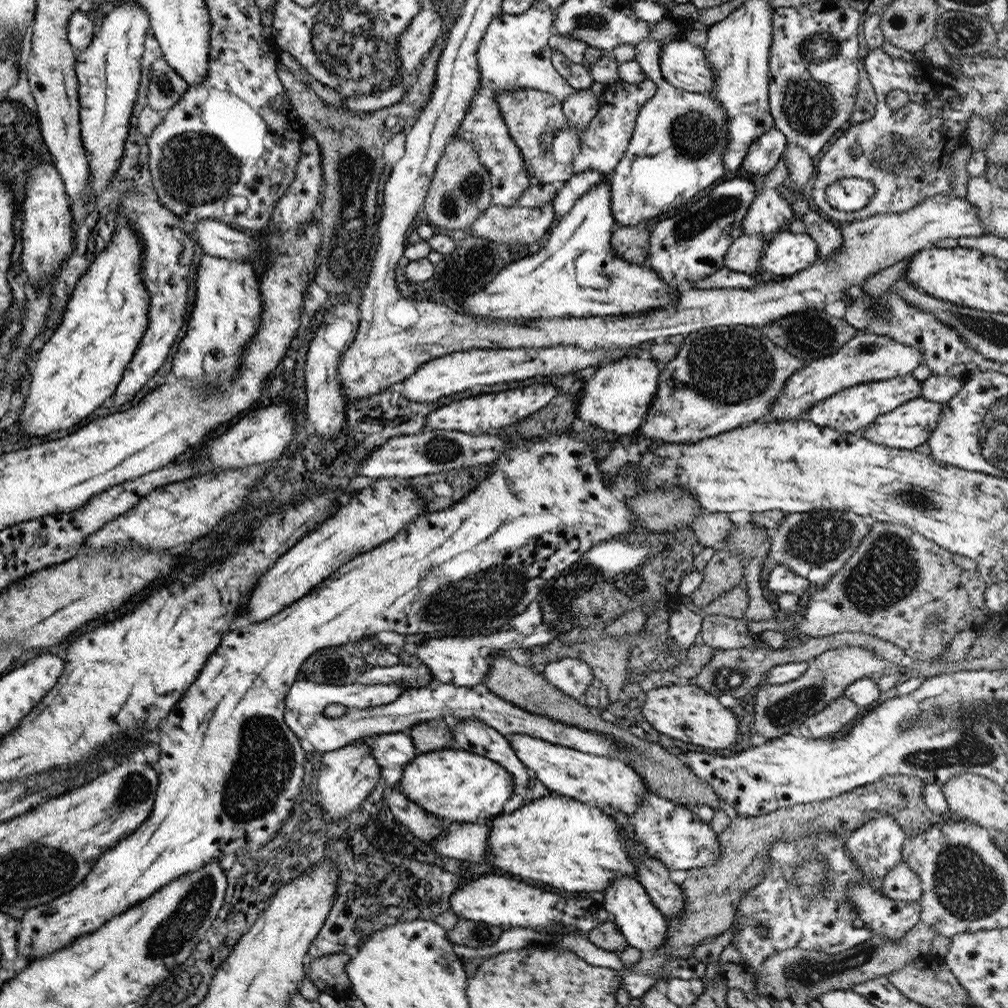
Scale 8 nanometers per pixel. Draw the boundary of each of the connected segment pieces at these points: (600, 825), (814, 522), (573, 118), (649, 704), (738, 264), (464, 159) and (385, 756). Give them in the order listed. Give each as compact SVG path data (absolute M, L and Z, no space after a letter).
M540 796L522 805L511 815L497 815L488 820L491 855L484 863L506 870L509 876L521 876L560 888L566 892L604 892L606 887L619 876L637 878L637 866L625 851L625 838L619 826L598 807L560 796Z
M816 509L810 512L787 513L782 519L776 534L769 538L769 551L767 556L776 564L785 566L798 576L808 579L813 587L818 587L828 582L844 565L845 562L856 552L860 541L868 534L870 524L862 521L862 516L845 510Z
M591 87L577 89L562 102L563 113L566 115L569 127L574 127L578 132L588 126L600 107L600 100L594 96Z
M677 683L668 687L647 688L642 715L661 734L709 748L711 752L729 753L738 742L739 725L735 712L724 707L718 698L697 685Z
M754 235L738 237L730 246L725 257L725 266L734 272L753 274L760 264L766 239Z
M454 139L447 143L442 153L433 180L429 186L423 211L426 221L432 222L436 229L465 230L470 228L476 217L490 210L491 181L487 169L480 164L479 152L475 146L464 139Z
M407 732L374 735L371 739L371 753L381 768L401 768L415 756L416 747Z

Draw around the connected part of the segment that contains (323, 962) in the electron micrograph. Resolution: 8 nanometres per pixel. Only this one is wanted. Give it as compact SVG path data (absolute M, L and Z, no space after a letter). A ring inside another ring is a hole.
M338 953L311 960L310 979L320 993L344 996L350 992L351 982L345 971L346 963L350 959L349 955Z

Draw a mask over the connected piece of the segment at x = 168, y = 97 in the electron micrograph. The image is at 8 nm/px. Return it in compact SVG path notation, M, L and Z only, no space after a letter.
M163 57L150 67L148 104L152 110L165 114L187 92L187 83L173 70Z

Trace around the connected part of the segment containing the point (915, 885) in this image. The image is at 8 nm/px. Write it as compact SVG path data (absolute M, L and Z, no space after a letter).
M901 860L883 876L882 893L889 899L902 902L919 902L922 887L918 875Z

